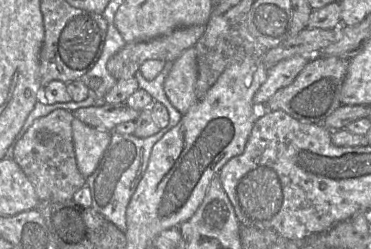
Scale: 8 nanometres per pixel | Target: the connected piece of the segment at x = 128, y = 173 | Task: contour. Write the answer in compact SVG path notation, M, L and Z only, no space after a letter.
M164 127L156 134L146 138L138 138L134 134L112 132L111 141L97 168L86 178L86 185L91 191L92 208L124 233L127 230L126 211L128 203L145 173L152 147L166 132L167 127Z

